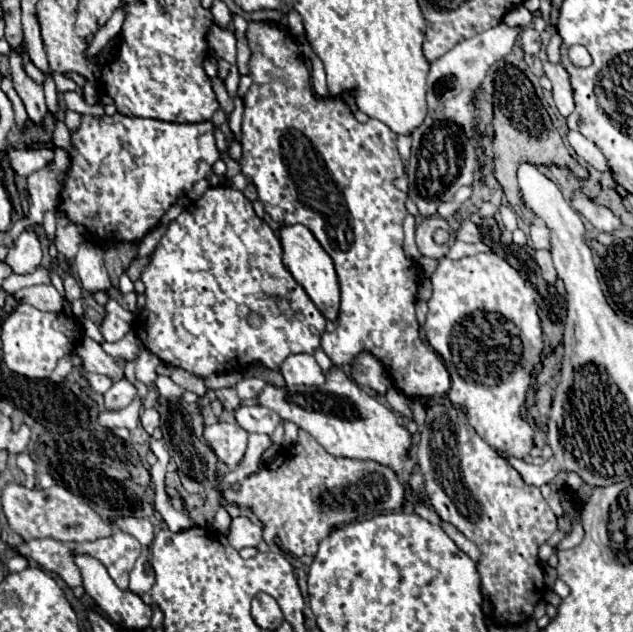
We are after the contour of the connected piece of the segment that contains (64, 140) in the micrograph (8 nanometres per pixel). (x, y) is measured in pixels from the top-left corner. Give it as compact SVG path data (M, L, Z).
M55 119L55 128L53 130L52 138L56 147L66 151L72 150L70 132L62 120Z

